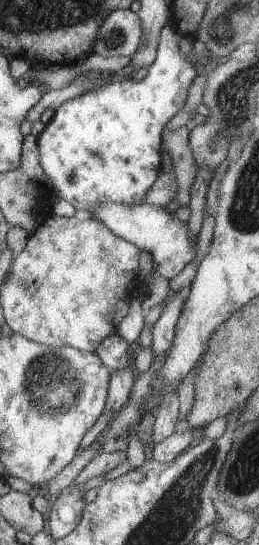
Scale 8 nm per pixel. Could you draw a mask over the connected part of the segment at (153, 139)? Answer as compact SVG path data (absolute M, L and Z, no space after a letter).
M167 23L161 29L155 60L141 80L124 79L110 82L69 99L55 107L51 117L37 137L39 160L44 173L54 182L55 195L74 206L76 217L92 219L93 208L100 204L141 204L146 192L161 174L163 135L166 124L184 109L188 89L196 79L201 66L188 61L179 50L182 35Z

